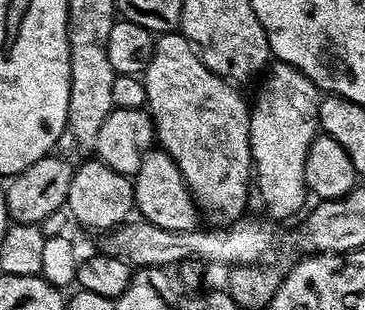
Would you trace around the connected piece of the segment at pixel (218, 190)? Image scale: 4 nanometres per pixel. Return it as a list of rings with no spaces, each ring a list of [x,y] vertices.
[[[177,30],[175,32],[162,32],[156,36],[156,45],[154,46],[154,54],[150,58],[150,62],[144,67],[142,79],[146,86],[146,98],[148,99],[146,111],[152,117],[152,127],[154,129],[155,139],[158,141],[162,151],[174,162],[174,166],[178,166],[178,170],[184,179],[184,185],[188,187],[188,192],[192,196],[192,200],[196,203],[197,213],[201,217],[204,216],[209,220],[208,224],[212,226],[227,226],[236,223],[245,215],[244,207],[248,204],[248,182],[253,179],[253,160],[251,156],[250,144],[250,104],[247,100],[244,101],[240,97],[240,92],[235,83],[231,80],[224,80],[218,74],[214,74],[200,60],[200,53],[189,40],[184,36],[184,33]]]

